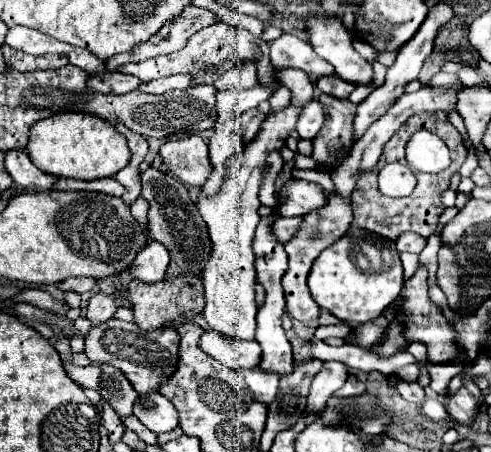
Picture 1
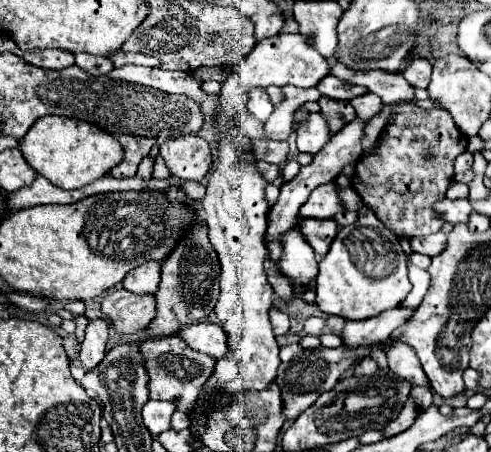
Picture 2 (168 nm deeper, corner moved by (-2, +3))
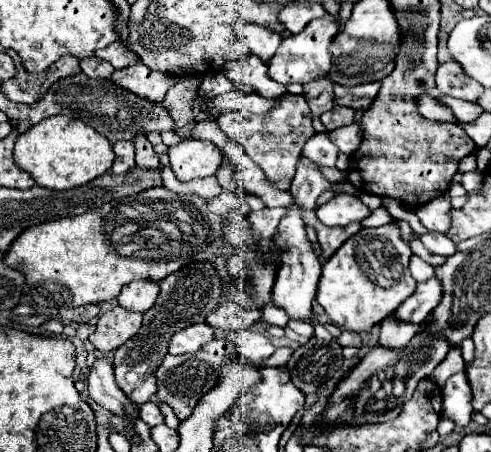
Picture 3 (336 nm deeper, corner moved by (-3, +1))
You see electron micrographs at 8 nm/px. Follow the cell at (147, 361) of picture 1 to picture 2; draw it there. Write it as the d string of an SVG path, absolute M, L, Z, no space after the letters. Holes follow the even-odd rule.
M165 337L165 341L149 341L149 345L141 345L145 353L145 361L149 363L149 391L151 399L171 401L177 411L189 413L193 409L193 401L197 401L197 393L201 385L213 375L217 359L205 353L197 353L181 343L181 337Z

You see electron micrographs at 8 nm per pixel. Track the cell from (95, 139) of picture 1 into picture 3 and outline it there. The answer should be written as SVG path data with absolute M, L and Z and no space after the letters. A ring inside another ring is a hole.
M46 117L16 139L14 161L46 189L66 191L104 175L114 163L112 143L96 129L66 117Z

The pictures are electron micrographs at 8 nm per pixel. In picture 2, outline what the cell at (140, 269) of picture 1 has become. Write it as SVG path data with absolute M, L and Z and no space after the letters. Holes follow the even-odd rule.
M147 261L127 273L127 277L123 279L123 287L135 295L155 295L159 287L159 269L161 265L157 265L155 261Z

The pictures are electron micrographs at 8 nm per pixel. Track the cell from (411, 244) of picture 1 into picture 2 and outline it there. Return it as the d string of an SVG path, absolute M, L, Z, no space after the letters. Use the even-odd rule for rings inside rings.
M439 231L439 233L427 235L427 237L413 237L411 245L413 245L413 251L429 255L429 257L435 257L435 255L439 255L445 249L447 235Z

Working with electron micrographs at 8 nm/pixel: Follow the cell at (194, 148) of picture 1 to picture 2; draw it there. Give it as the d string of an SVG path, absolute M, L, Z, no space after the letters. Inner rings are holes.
M185 135L161 143L159 155L165 159L171 175L189 181L205 181L213 167L211 147L197 135Z

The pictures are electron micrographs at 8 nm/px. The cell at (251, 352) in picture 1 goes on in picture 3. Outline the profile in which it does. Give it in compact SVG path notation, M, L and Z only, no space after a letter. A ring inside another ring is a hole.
M196 323L196 325L182 329L180 333L176 333L170 339L168 353L172 353L172 355L194 353L194 351L200 351L212 339L214 339L214 329L208 323Z

